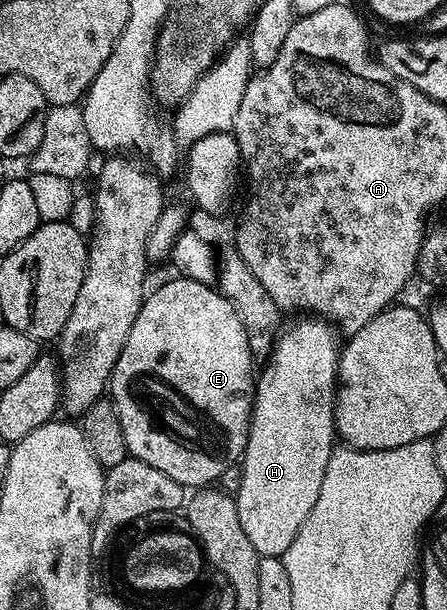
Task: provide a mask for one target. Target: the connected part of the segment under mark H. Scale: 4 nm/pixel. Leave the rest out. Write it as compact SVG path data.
M321 317L295 319L298 320L287 331L285 328L279 334L274 350L265 360L266 368L263 371L261 368L257 376L250 433L246 451L240 460L242 480L236 493L240 526L244 528L248 541L252 541L252 549L256 549L260 557L281 557L288 545L296 541L300 525L304 525L308 513L312 513L312 505L316 505L316 497L320 497L324 469L328 469L328 457L332 457L336 446L334 403L338 400L339 332Z

